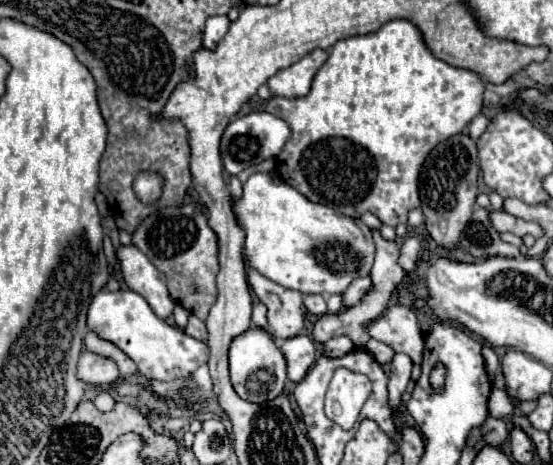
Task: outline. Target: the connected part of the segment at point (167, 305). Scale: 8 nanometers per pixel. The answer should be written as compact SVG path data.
M121 244L117 248L117 260L121 264L121 276L125 284L133 292L141 294L147 300L147 304L153 308L153 312L157 312L157 316L167 320L173 314L175 302L167 292L165 276L133 244L129 246Z

